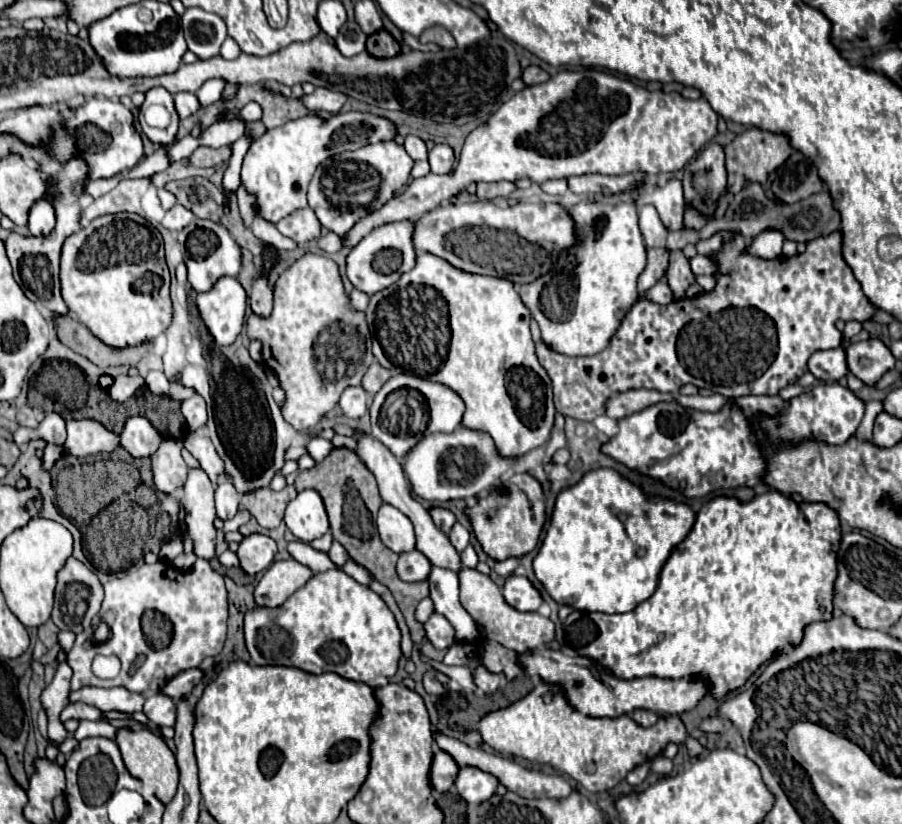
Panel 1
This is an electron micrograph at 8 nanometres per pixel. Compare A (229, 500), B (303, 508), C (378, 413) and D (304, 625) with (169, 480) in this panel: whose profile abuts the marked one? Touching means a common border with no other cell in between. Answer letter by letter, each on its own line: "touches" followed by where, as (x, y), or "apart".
A: apart
B: apart
C: apart
D: apart

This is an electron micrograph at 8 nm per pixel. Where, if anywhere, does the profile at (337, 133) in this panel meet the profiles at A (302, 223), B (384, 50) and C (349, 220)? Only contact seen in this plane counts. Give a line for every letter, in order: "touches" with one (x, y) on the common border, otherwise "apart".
A: touches (291, 212)
B: apart
C: touches (337, 154)

